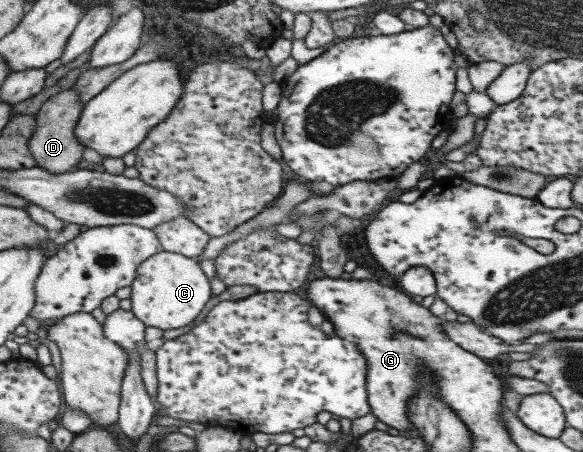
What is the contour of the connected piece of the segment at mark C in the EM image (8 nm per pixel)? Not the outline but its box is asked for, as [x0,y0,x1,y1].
[130,251,211,331]

